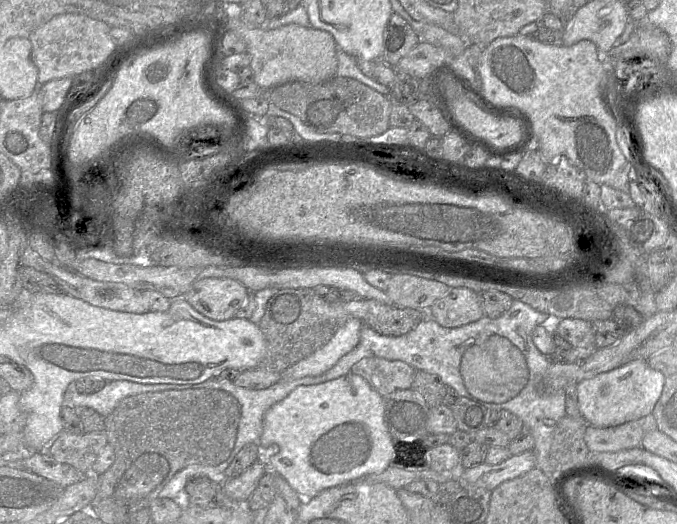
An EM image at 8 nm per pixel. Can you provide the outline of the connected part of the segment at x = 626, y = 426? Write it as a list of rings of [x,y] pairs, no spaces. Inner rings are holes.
[[[651,413],[614,427],[588,425],[584,438],[590,452],[616,452],[641,447],[644,435],[656,429],[657,423]]]

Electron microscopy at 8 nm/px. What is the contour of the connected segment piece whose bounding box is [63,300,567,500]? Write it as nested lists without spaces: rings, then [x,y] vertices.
[[[513,300],[510,308],[497,318],[483,316],[477,321],[455,327],[445,328],[433,318],[427,316],[408,333],[400,336],[386,336],[376,332],[368,325],[360,330],[358,345],[341,357],[338,362],[318,376],[308,376],[291,381],[279,381],[266,389],[252,390],[239,387],[230,380],[207,380],[200,384],[140,384],[126,380],[108,382],[94,394],[77,392],[71,383],[63,397],[63,407],[91,408],[103,417],[107,417],[123,399],[147,392],[167,390],[210,389],[228,391],[239,402],[241,422],[235,446],[229,457],[217,465],[189,465],[178,471],[159,493],[159,498],[181,500],[188,482],[193,478],[208,477],[223,481],[225,470],[243,446],[257,443],[263,433],[263,420],[267,410],[284,399],[300,385],[308,386],[327,382],[351,372],[352,366],[365,357],[379,357],[388,360],[403,361],[416,370],[423,370],[440,377],[442,382],[453,388],[461,397],[470,399],[491,410],[508,410],[518,416],[534,437],[535,467],[547,476],[554,473],[550,462],[550,448],[558,421],[566,414],[565,389],[548,396],[541,396],[537,385],[543,379],[551,361],[543,355],[532,340],[533,329],[548,319],[549,315],[536,311],[529,305]]]

